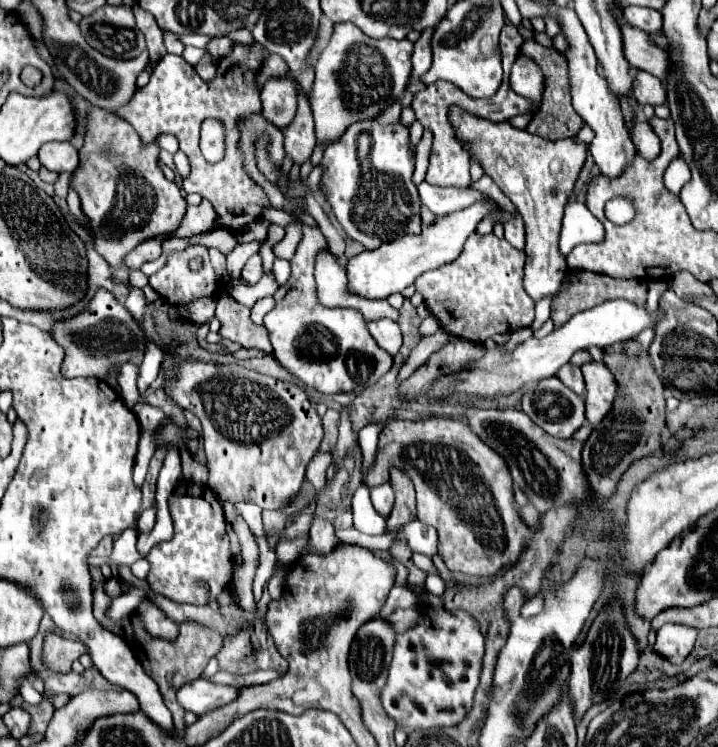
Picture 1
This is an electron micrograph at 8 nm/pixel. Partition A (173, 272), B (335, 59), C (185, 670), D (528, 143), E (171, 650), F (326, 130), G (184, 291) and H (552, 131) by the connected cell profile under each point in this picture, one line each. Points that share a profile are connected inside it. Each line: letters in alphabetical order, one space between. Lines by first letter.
A G
B F
C E
D
H

